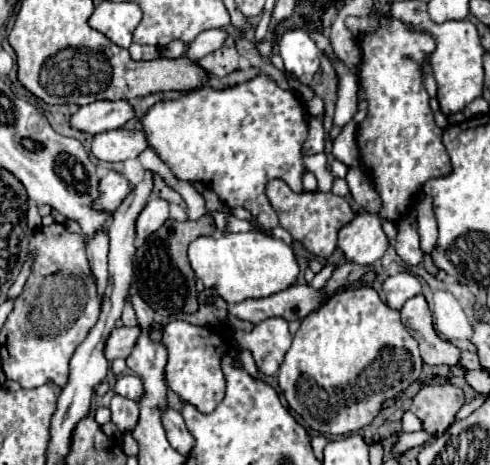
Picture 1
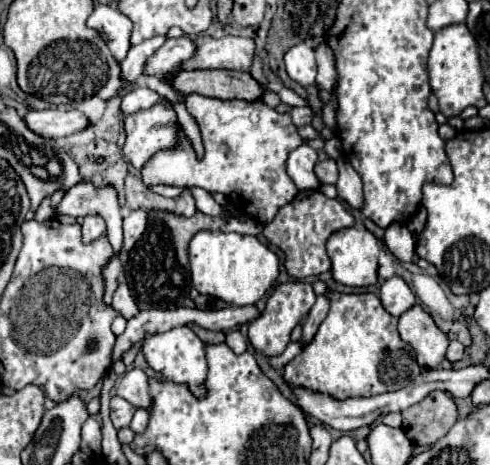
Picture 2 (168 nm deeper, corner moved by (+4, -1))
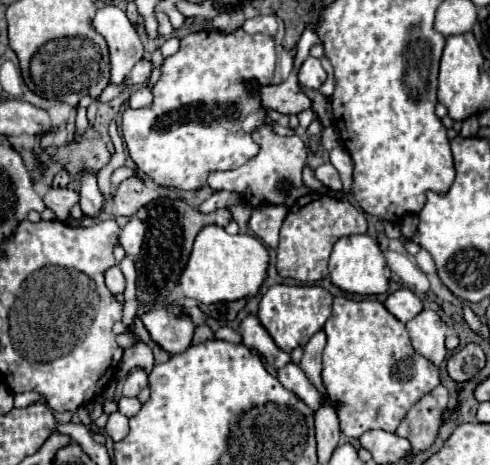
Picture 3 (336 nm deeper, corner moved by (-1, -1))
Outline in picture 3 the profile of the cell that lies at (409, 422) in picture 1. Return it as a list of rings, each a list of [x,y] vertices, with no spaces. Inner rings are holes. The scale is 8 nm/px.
[[[342,296],[334,298],[332,314],[324,326],[326,332],[326,348],[322,352],[324,370],[322,380],[330,394],[330,398],[336,402],[340,430],[347,437],[358,439],[366,430],[382,429],[386,432],[394,432],[398,424],[402,422],[406,412],[432,388],[440,384],[440,370],[432,362],[428,362],[422,356],[414,356],[414,348],[410,346],[408,330],[406,326],[396,320],[384,304],[378,300],[346,300]]]

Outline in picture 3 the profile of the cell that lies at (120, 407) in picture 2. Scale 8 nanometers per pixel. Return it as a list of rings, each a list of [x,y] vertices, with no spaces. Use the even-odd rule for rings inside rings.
[[[122,398],[122,400],[118,402],[118,406],[120,406],[120,412],[122,412],[124,416],[128,416],[128,418],[132,418],[134,414],[138,414],[138,410],[142,408],[142,404],[140,404],[138,398]]]

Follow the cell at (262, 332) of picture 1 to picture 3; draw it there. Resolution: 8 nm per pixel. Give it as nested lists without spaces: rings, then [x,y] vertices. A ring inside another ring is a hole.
[[[274,284],[262,296],[258,318],[274,342],[284,350],[292,352],[298,346],[306,346],[308,338],[322,330],[328,314],[332,312],[332,294],[322,286],[288,286],[288,284]]]

